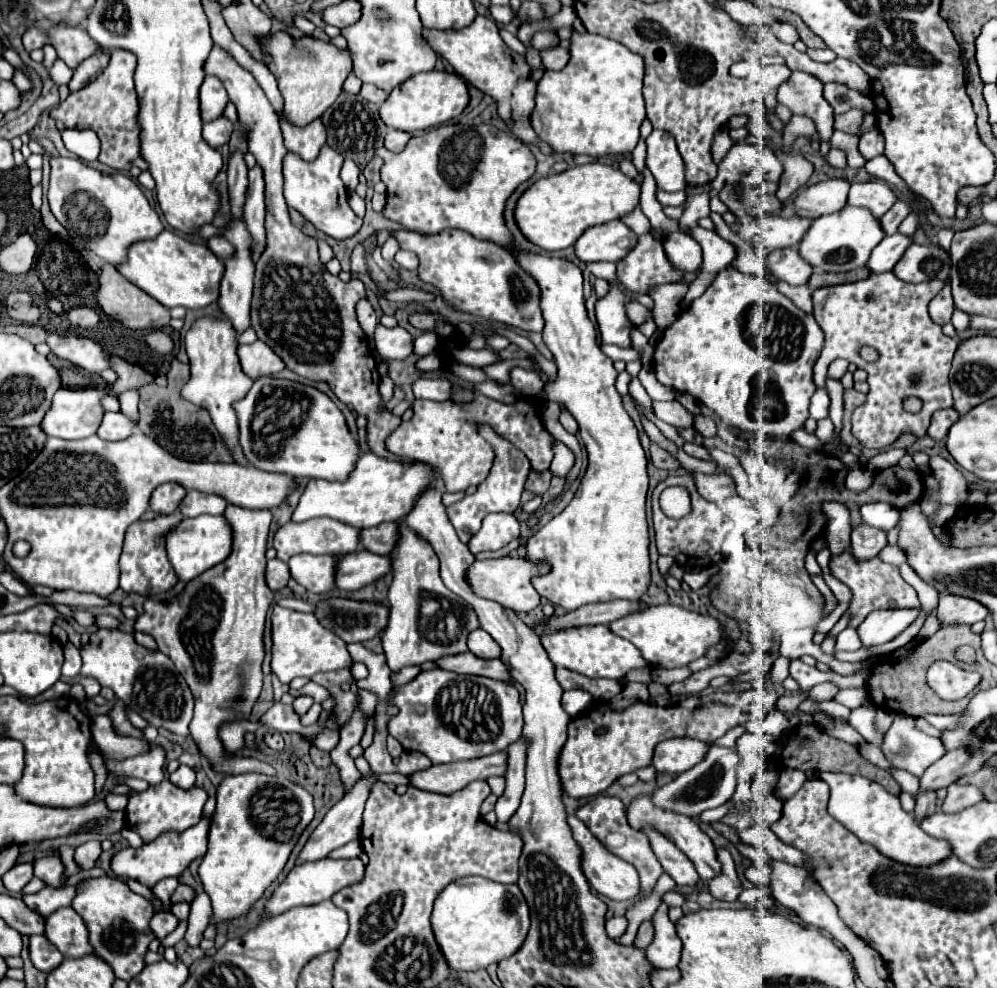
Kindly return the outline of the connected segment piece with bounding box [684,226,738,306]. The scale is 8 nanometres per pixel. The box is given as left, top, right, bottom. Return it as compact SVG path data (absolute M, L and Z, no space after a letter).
M698 226L698 228L694 228L692 236L702 246L704 262L702 262L702 268L700 268L696 280L692 280L688 286L688 292L684 296L684 306L688 306L694 298L702 296L704 290L712 284L716 272L726 268L738 254L736 246L730 244L728 240L720 238L716 232L710 232L710 230L704 230Z

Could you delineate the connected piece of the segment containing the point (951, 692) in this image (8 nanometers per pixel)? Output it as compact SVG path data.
M940 660L928 668L928 686L942 700L960 700L980 682L978 672L966 672L958 664Z

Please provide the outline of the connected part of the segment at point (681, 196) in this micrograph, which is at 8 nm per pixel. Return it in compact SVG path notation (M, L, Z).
M656 192L656 196L658 196L660 204L664 204L664 206L680 206L686 200L686 192L674 192L674 194L670 194L670 192Z

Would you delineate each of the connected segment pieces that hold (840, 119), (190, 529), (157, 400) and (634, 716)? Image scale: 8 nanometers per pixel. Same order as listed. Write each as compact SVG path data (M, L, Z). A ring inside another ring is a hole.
M852 108L852 110L848 110L846 114L840 114L840 116L836 116L834 118L834 124L836 124L836 130L842 130L842 132L846 132L846 134L852 134L852 136L862 136L864 132L860 132L860 128L862 128L862 120L864 120L864 110L860 110L860 108Z
M198 516L198 518L186 518L170 536L166 538L166 550L170 556L170 562L174 564L174 570L178 572L178 578L182 582L190 582L208 568L224 562L232 552L232 528L230 522L224 516Z
M174 358L174 366L168 372L168 386L166 388L158 388L156 384L148 384L138 388L140 390L140 418L138 418L138 428L148 434L154 436L158 440L158 444L162 444L162 448L166 448L170 454L184 458L184 460L192 460L192 462L234 462L228 446L224 444L224 438L220 436L220 432L216 430L216 426L212 424L210 414L200 408L194 406L192 402L184 400L180 390L182 386L190 380L190 366L182 364L180 360Z
M712 692L708 698L710 702L702 702L700 696L690 696L668 708L634 704L634 708L626 708L626 712L602 712L602 708L596 708L586 716L572 718L568 724L568 740L558 760L564 794L572 798L586 798L604 792L620 776L650 766L654 748L662 740L692 736L702 742L714 742L730 728L746 724L750 716L754 720L766 716L776 708L778 694L768 694L764 698L764 708L758 712L756 706L748 704L748 692ZM600 728L606 728L606 732L598 734Z

